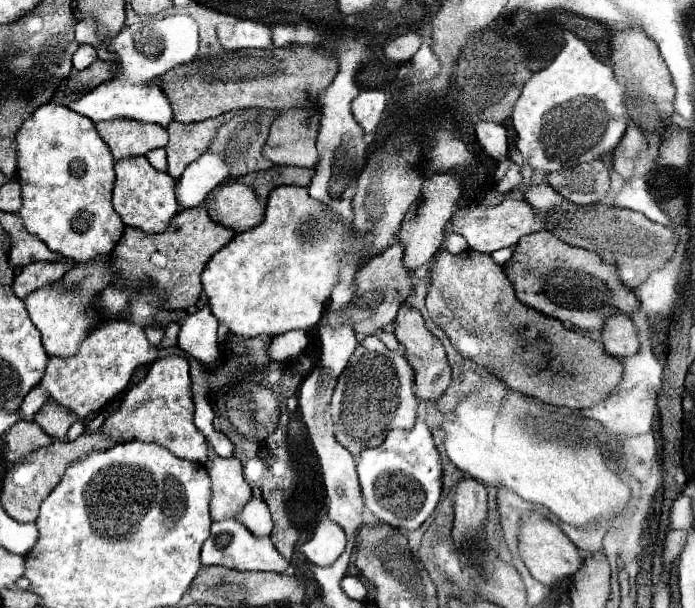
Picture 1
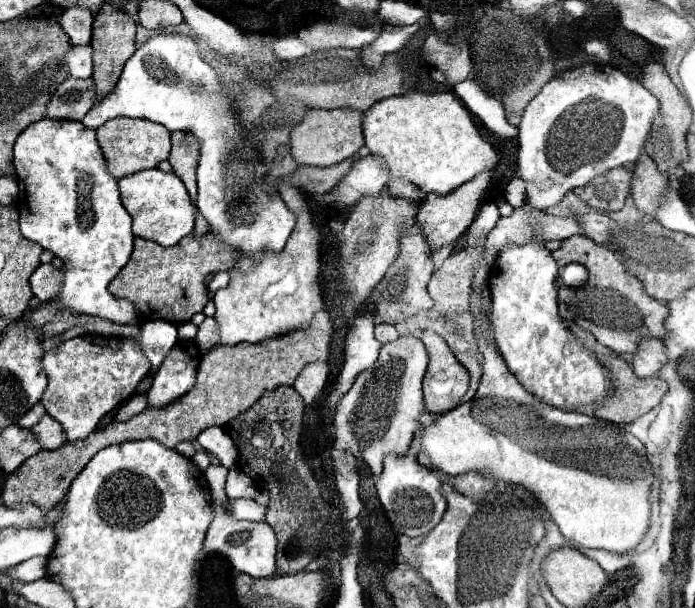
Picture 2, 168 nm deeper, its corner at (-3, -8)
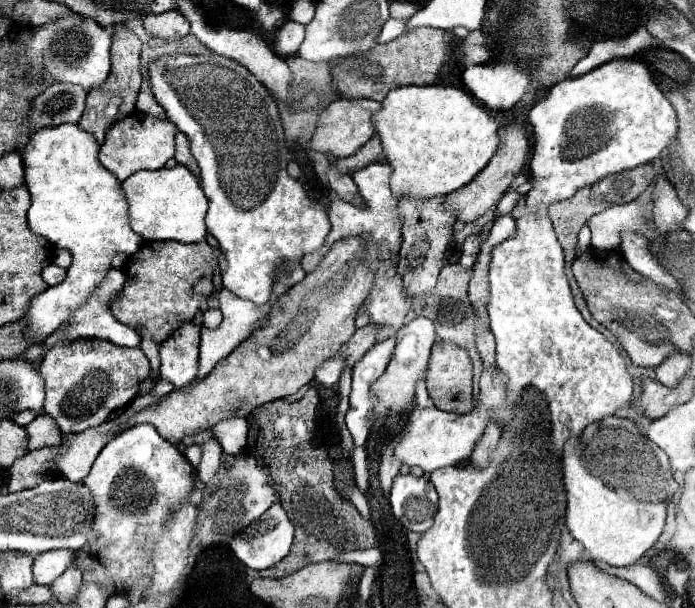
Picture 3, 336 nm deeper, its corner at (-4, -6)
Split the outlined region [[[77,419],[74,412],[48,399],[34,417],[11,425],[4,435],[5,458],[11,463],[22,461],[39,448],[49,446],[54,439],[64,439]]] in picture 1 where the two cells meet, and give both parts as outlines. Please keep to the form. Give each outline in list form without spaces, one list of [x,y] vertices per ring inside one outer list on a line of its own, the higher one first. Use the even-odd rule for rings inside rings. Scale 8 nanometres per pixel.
[[[48,399],[32,419],[52,438],[64,439],[70,426],[75,423],[78,417],[71,410],[64,408],[62,404]]]
[[[24,418],[13,423],[4,435],[5,458],[9,462],[18,462],[39,448],[49,446],[54,438],[41,429],[32,418]]]

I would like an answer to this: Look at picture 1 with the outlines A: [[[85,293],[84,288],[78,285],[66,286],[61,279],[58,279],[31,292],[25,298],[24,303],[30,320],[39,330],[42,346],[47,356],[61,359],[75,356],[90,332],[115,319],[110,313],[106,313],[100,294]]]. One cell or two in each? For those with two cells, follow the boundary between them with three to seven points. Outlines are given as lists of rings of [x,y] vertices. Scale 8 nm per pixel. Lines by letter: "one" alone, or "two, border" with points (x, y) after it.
A: one

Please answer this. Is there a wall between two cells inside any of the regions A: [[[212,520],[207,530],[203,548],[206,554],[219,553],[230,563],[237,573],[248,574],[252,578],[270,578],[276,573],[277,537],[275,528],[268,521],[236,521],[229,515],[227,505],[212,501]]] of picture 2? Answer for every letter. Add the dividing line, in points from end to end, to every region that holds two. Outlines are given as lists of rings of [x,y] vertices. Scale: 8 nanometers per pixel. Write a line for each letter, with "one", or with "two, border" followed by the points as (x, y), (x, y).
A: one

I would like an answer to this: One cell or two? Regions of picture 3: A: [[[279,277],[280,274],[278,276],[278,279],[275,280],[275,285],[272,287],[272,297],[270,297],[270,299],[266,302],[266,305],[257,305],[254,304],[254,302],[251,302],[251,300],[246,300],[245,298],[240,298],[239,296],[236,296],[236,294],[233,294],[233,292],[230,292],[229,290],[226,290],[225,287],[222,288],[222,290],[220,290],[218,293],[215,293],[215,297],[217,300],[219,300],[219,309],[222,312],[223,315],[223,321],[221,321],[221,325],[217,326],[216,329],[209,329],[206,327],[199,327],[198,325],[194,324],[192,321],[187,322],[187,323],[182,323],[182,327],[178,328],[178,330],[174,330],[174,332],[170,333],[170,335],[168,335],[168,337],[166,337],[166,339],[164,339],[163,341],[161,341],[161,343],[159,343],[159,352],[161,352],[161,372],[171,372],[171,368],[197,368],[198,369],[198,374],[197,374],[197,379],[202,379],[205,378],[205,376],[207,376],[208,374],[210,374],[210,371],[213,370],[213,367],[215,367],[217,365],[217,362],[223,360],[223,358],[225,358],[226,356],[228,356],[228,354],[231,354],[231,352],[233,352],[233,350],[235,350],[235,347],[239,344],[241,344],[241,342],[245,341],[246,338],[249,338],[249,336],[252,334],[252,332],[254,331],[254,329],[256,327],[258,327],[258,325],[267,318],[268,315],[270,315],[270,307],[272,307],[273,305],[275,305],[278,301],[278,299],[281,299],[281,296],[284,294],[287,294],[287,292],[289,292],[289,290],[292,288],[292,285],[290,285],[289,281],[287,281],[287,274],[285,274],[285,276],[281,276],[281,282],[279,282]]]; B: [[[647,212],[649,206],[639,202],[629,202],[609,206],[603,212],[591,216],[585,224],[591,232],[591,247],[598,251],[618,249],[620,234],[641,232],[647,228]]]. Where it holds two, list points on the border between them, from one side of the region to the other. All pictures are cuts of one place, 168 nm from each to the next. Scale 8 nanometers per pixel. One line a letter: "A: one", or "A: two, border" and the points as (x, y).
A: two, border (200, 327), (199, 348), (198, 368)
B: one

